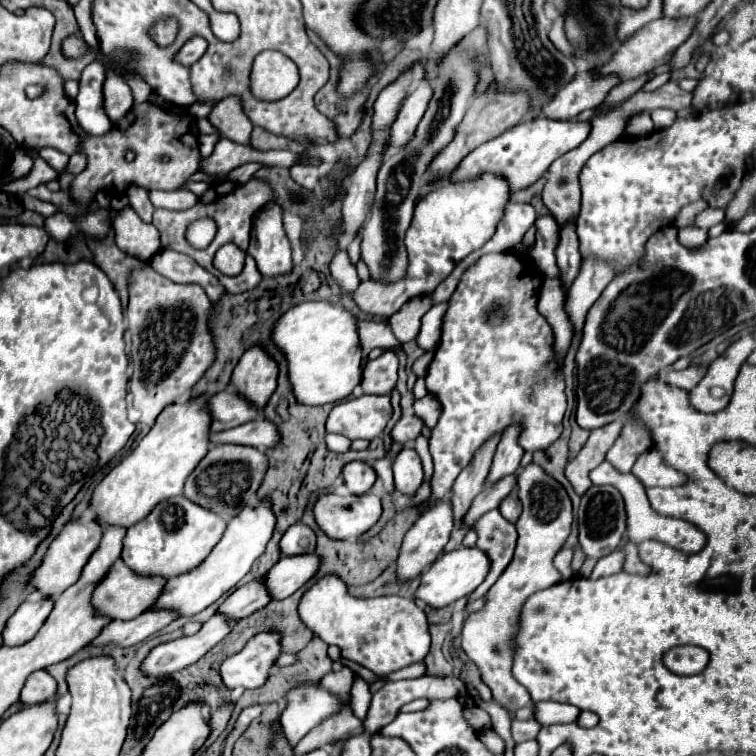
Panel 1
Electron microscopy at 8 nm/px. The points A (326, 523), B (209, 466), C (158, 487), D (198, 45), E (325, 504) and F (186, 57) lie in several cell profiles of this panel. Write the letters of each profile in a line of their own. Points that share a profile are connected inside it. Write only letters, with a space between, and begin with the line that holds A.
A E
B
C
D F

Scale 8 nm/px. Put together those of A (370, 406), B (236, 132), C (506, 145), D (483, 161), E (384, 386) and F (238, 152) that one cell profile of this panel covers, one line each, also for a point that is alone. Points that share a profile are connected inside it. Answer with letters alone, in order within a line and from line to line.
A
B
C D
E
F

